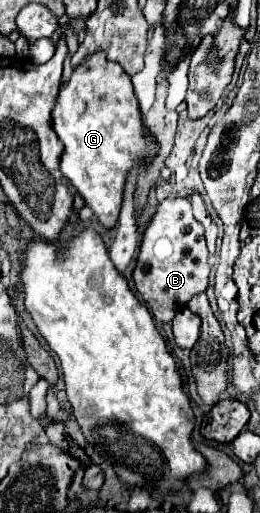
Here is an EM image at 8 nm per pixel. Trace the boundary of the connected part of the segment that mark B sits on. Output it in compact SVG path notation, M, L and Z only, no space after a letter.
M189 198L161 200L153 220L143 234L141 252L133 270L135 286L143 302L151 308L153 318L161 324L171 322L173 316L183 310L193 296L207 290L209 272L211 264L205 244L205 228L193 216Z

